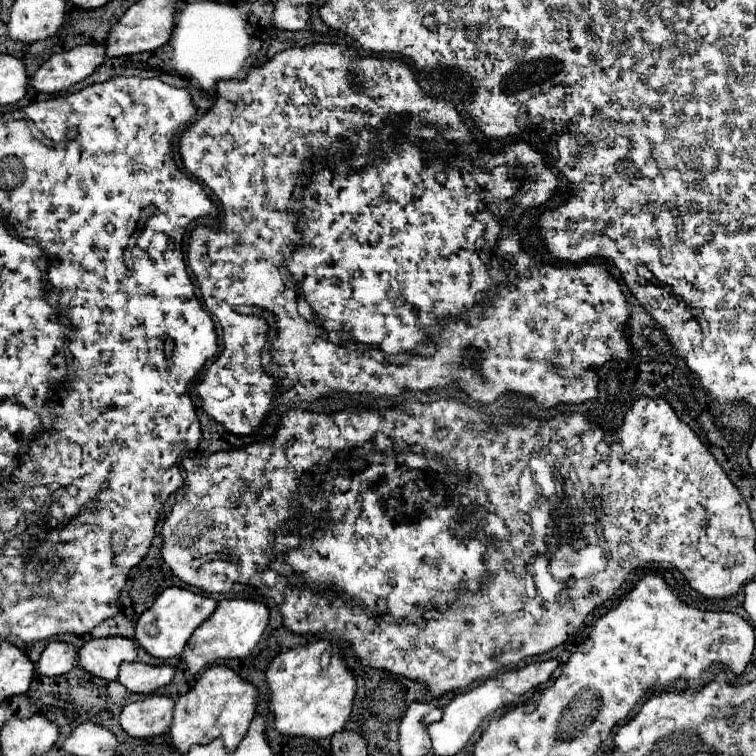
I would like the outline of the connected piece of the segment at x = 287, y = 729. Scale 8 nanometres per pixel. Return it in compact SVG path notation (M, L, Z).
M316 640L308 646L290 648L278 654L268 672L266 682L272 692L270 710L274 712L274 728L288 736L328 738L344 730L350 716L356 680L344 662L344 652L330 640Z

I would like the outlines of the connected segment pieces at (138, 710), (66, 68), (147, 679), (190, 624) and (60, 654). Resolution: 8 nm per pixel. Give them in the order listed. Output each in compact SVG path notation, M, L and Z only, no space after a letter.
M146 696L144 700L138 702L130 702L124 706L124 710L120 712L120 724L124 728L124 732L132 738L152 738L158 734L164 734L172 722L172 708L174 708L174 700L170 696Z
M82 44L68 52L58 52L44 66L38 68L36 76L30 80L38 92L54 94L64 92L72 84L82 82L94 74L106 60L106 44Z
M124 662L118 680L130 692L152 694L152 692L156 692L158 688L166 686L172 680L174 670L176 668L174 666L168 666L168 664L152 666L152 664L142 664L142 662L134 662L134 664Z
M172 586L172 588L166 588L158 598L156 602L138 618L138 624L136 624L136 640L140 642L140 646L156 656L156 658L162 658L162 660L168 660L168 658L174 658L174 656L180 656L188 638L192 636L192 632L204 622L210 618L210 614L216 610L218 602L214 598L208 598L208 596L202 596L202 594L196 594L188 588L178 588L178 586Z
M50 642L40 656L38 672L44 676L62 676L72 670L78 648L68 642Z

